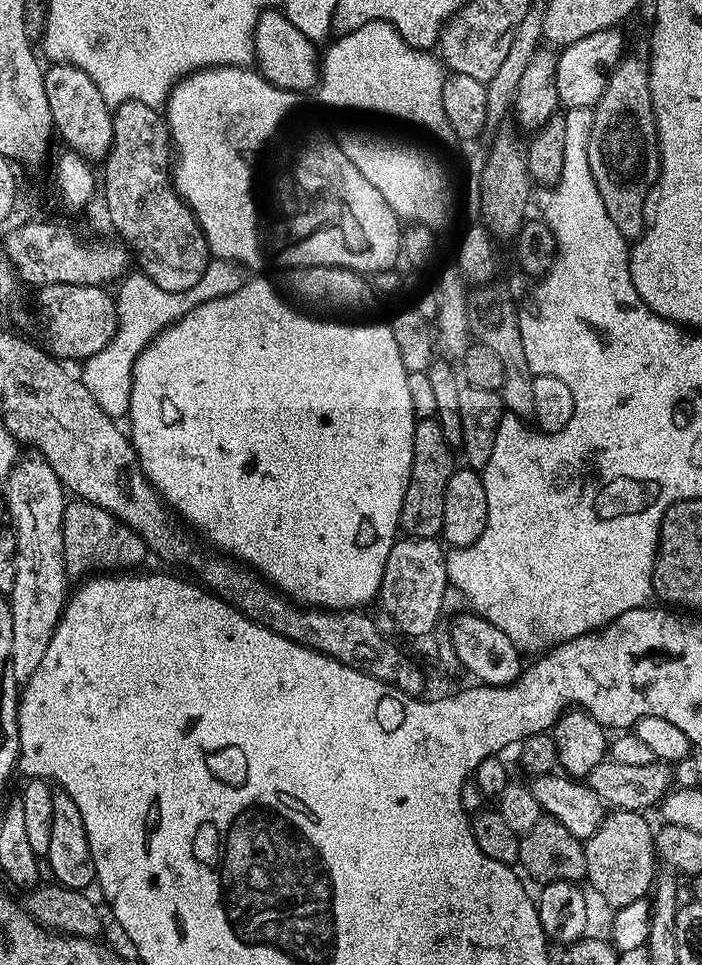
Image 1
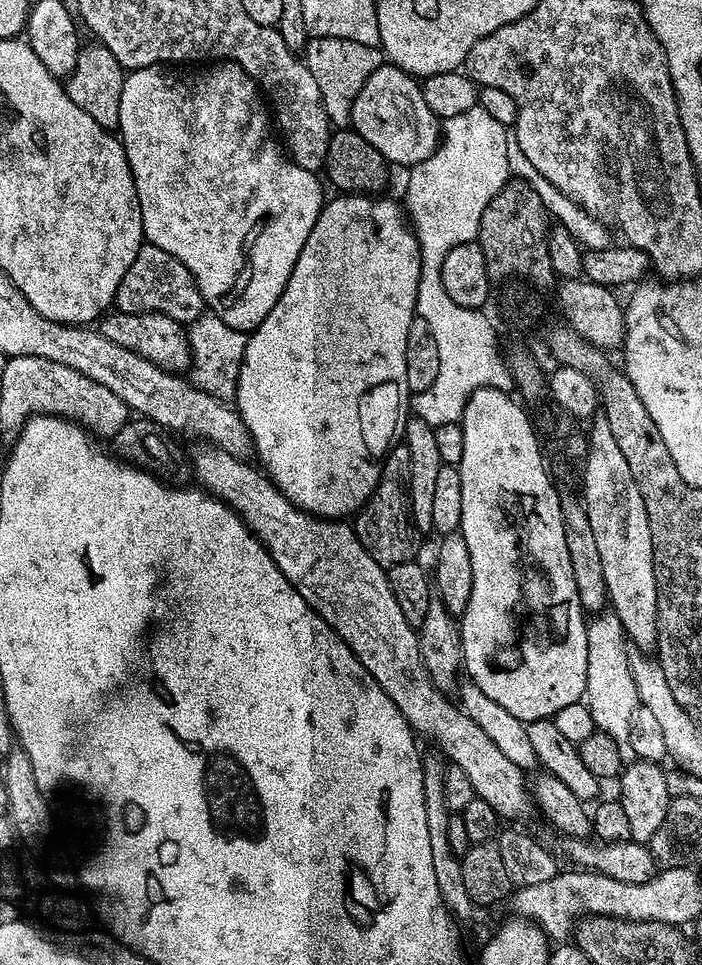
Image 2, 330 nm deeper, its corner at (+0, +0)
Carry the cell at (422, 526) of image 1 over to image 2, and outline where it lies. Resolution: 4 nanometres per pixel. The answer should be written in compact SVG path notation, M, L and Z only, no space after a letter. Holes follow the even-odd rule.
M401 442L393 444L388 449L388 455L384 458L384 463L380 466L380 477L370 494L370 498L364 503L363 508L354 516L354 527L356 537L362 542L362 546L385 568L393 568L396 564L401 564L407 560L416 560L422 548L422 536L417 532L415 524L412 522L412 503L410 502L410 450Z

